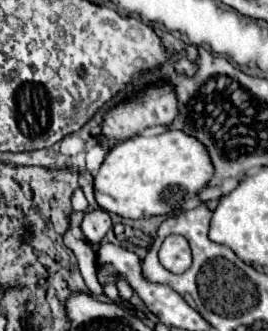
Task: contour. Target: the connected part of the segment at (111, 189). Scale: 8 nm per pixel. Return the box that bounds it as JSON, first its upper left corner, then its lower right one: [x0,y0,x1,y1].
[93,129,215,219]

